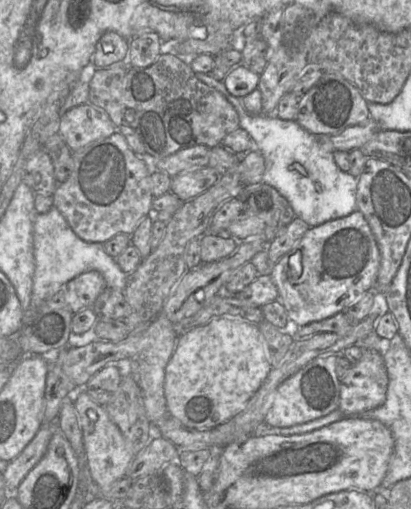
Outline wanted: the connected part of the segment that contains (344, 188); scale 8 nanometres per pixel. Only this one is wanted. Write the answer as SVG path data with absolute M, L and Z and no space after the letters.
M208 73L195 74L199 80L223 94L234 106L239 115L240 128L249 133L254 148L265 159L262 183L276 188L288 200L297 217L313 227L348 216L357 210L357 178L339 169L333 151L327 150L319 137L305 130L296 120L283 120L275 114L248 113L242 104L242 97L230 94L223 81L216 80Z

